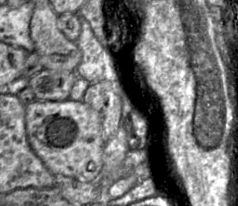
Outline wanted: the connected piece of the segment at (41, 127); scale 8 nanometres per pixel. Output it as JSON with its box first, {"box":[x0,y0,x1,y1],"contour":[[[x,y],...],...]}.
{"box":[25,99,103,181],"contour":[[[35,99],[25,106],[28,142],[34,153],[55,176],[93,181],[103,169],[102,124],[99,114],[83,101]]]}

